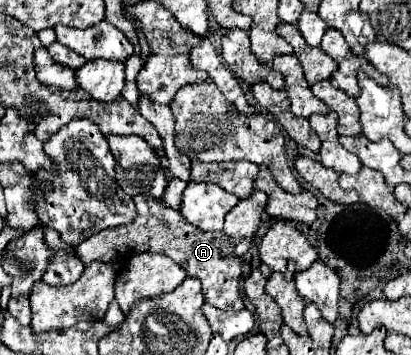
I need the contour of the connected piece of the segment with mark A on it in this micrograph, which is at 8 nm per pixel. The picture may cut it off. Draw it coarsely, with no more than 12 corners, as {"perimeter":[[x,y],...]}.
{"perimeter":[[151,195],[137,217],[77,245],[91,261],[165,253],[207,303],[243,309],[241,259],[223,231],[201,231]]}

